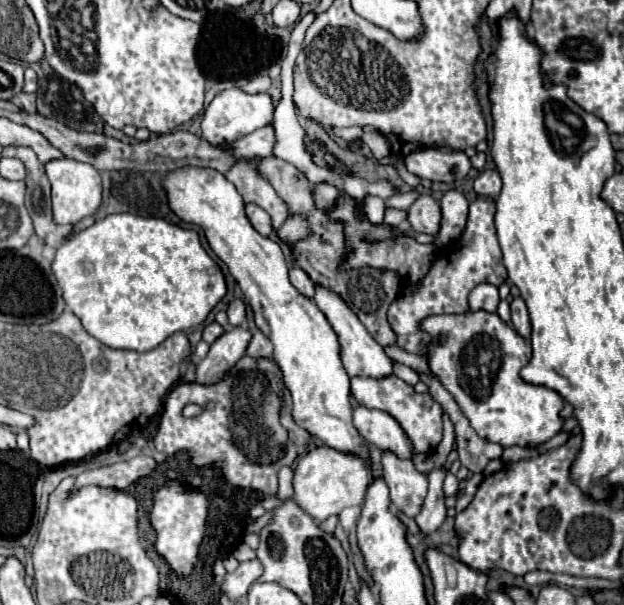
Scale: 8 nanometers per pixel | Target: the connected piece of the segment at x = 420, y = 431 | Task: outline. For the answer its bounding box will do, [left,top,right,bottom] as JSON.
[352,375,442,455]

